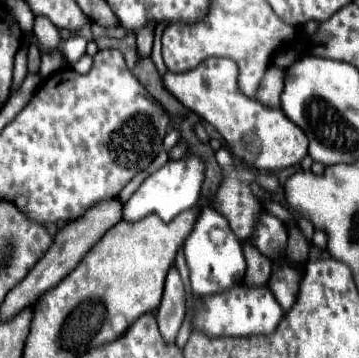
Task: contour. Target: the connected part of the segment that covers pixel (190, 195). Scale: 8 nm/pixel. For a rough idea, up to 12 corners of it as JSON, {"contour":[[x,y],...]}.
{"contour":[[171,159],[131,195],[125,221],[169,223],[197,205],[205,161]]}

